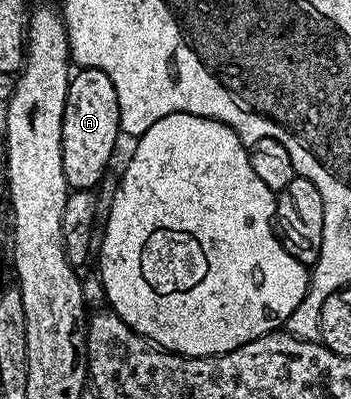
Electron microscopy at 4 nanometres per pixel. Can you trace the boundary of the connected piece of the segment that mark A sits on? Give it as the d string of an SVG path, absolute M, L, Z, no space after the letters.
M92 66L76 69L65 96L65 116L61 124L61 164L71 190L96 189L113 155L119 132L117 88L113 88L113 80Z

